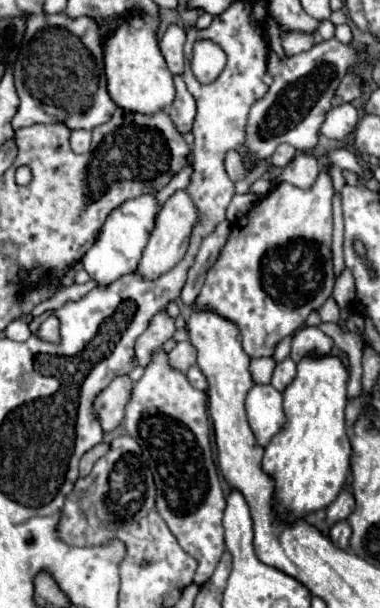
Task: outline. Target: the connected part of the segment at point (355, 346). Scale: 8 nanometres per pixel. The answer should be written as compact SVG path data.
M321 322L319 328L329 334L335 342L335 346L339 350L343 350L349 358L349 384L347 384L347 396L355 398L363 392L361 386L361 376L363 376L363 368L361 368L361 358L363 358L363 338L359 334L351 334L351 332L343 332L335 322Z

